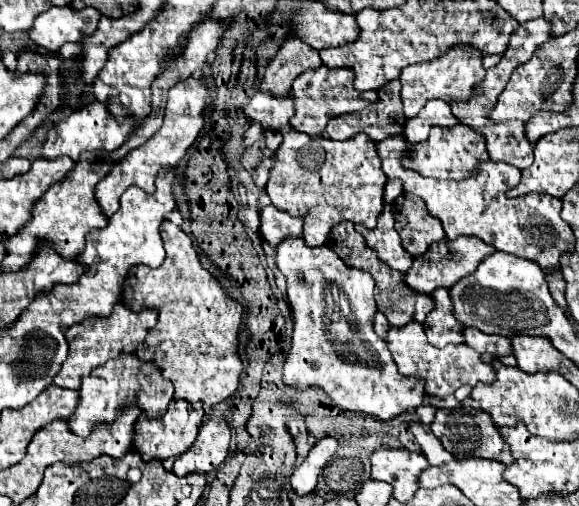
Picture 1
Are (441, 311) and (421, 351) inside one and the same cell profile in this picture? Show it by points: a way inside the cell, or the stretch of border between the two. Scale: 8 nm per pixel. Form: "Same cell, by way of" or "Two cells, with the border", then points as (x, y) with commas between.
Two cells, with the border (423, 324), (424, 331), (428, 343), (430, 345), (433, 345), (438, 349), (443, 349), (444, 347), (446, 347), (446, 345), (463, 344)

